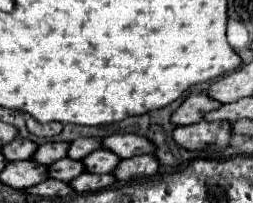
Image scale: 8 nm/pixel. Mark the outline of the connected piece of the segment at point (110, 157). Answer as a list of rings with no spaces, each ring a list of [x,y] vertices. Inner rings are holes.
[[[96,149],[94,153],[90,153],[82,159],[82,165],[88,173],[102,175],[102,173],[112,173],[114,167],[118,165],[118,161],[120,161],[120,157],[116,157],[114,153],[106,151],[106,149]]]

